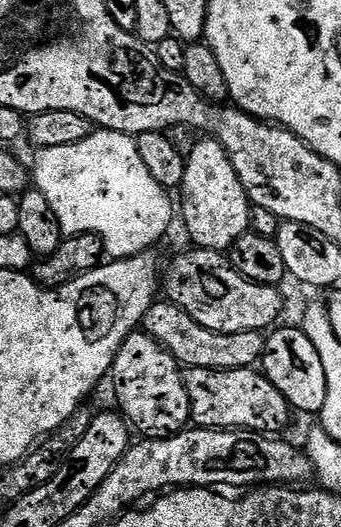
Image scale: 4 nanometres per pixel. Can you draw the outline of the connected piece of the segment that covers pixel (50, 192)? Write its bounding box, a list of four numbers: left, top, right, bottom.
[31,128,175,259]

